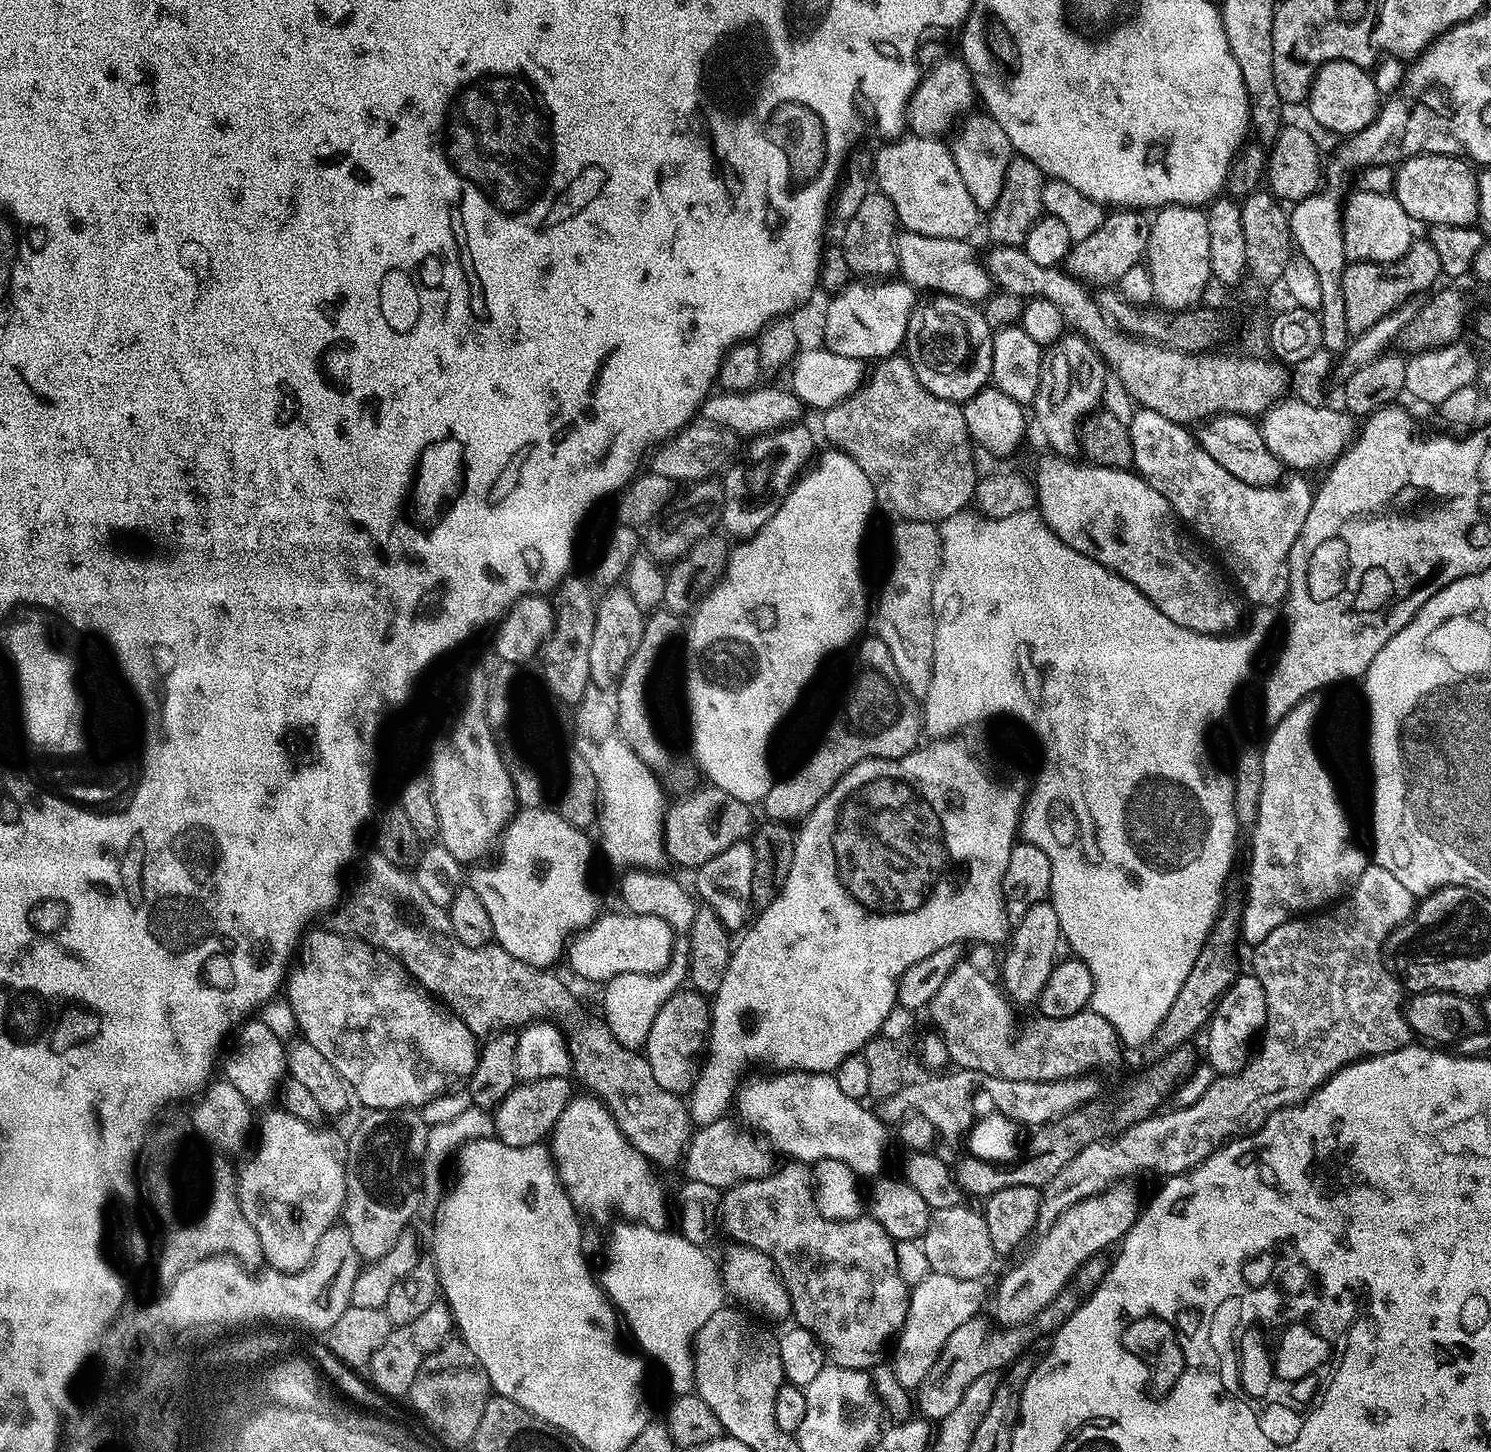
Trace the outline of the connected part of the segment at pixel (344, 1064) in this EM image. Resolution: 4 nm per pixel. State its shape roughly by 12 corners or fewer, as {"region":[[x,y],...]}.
{"region":[[327,927],[286,977],[365,1109],[419,1110],[478,1037],[399,960]]}

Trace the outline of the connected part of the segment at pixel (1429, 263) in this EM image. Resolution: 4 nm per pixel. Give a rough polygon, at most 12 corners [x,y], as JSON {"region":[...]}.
{"region":[[1426,238],[1398,262],[1349,263],[1349,333],[1369,330],[1441,276]]}

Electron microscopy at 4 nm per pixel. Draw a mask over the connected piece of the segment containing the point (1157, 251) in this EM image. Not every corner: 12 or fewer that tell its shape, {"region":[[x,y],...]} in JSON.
{"region":[[1207,211],[1151,217],[1153,301],[1182,312],[1212,280]]}

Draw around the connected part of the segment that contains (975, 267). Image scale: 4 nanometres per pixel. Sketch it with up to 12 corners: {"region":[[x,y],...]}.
{"region":[[904,230],[899,275],[979,305],[993,280],[968,240]]}

